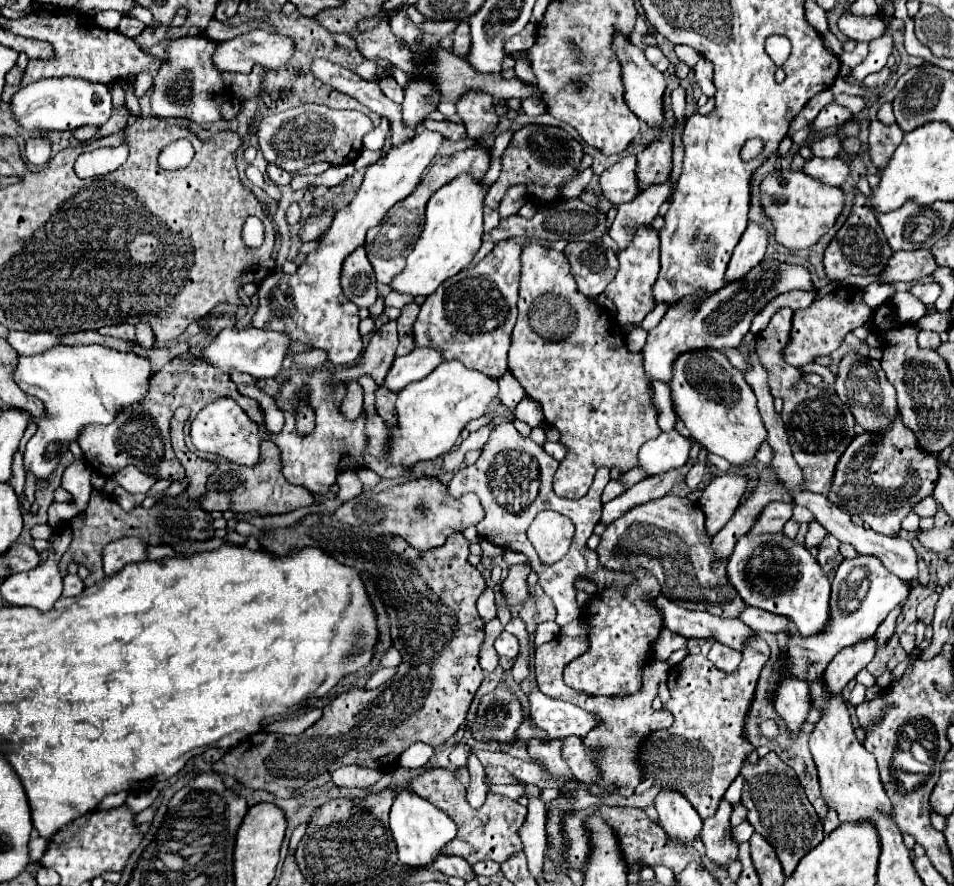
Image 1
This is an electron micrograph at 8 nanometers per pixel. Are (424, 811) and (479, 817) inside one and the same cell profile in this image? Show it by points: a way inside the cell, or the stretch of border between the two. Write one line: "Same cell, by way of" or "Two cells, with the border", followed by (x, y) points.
Two cells, with the border (405, 786), (419, 793), (425, 800), (431, 802), (433, 806), (442, 810), (457, 825), (457, 835), (453, 838), (453, 841), (445, 844), (441, 852)

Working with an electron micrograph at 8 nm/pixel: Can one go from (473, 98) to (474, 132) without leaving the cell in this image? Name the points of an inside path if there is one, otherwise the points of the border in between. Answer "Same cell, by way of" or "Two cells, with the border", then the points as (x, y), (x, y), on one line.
Same cell, by way of (478, 115)

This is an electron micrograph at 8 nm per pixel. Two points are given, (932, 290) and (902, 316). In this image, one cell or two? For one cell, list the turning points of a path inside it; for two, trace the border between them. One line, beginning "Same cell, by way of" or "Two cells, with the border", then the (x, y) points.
Two cells, with the border (909, 291), (909, 294), (912, 294), (913, 296), (915, 296), (915, 298), (922, 300), (923, 304), (927, 308)

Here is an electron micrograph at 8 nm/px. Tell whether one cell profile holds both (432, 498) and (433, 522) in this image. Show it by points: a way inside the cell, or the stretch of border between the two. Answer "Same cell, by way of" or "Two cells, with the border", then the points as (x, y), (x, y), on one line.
Same cell, by way of (437, 511)

